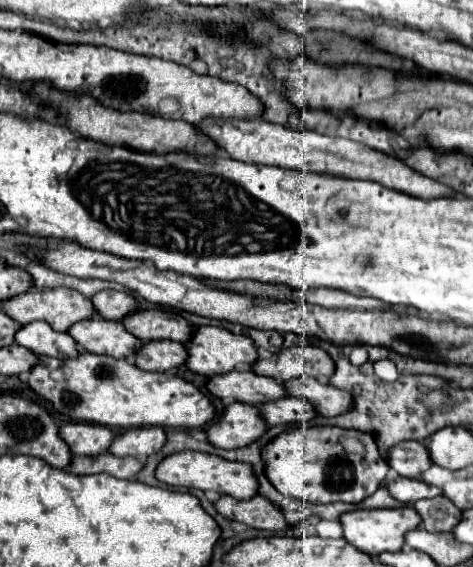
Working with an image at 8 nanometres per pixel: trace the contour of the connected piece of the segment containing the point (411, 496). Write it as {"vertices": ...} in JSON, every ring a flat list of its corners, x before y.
{"vertices":[[398,477,396,481,388,483,386,487,394,499,398,499,400,503,408,503,408,505,416,503,420,499,426,499,426,497,442,495,442,489,428,485,424,481,418,481,418,479,406,479,406,477]]}

